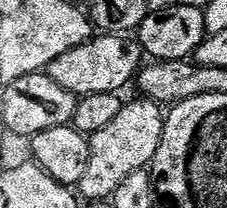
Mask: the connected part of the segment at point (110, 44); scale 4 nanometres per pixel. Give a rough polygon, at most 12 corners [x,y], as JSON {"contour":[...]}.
{"contour":[[121,34],[59,54],[47,75],[80,98],[117,92],[143,56]]}

